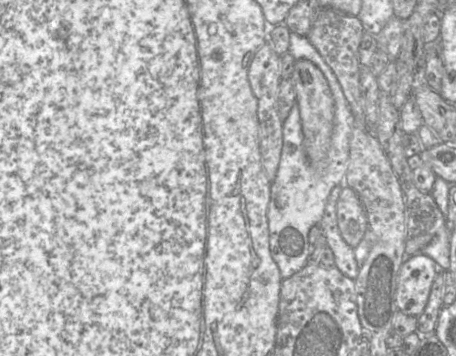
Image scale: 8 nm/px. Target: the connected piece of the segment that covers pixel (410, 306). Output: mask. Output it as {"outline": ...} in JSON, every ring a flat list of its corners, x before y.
{"outline":[[424,253,405,258,396,284,395,298,399,311,416,317,424,311,437,271,435,261]]}

